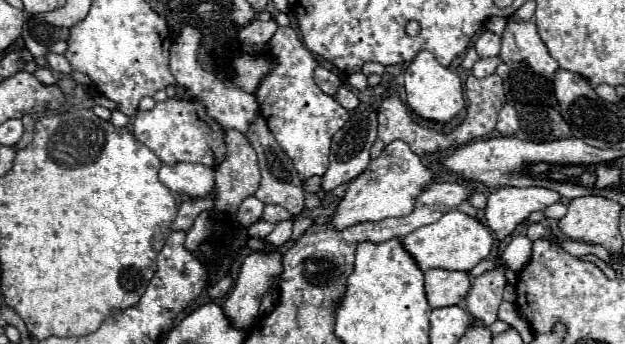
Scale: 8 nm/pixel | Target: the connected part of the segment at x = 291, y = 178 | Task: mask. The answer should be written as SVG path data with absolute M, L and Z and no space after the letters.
M257 113L257 117L253 119L253 123L249 125L249 129L245 131L245 137L247 137L249 145L255 149L257 157L259 157L259 167L261 167L261 185L259 185L255 197L259 201L263 201L263 203L275 203L275 205L285 207L291 213L291 217L295 219L303 211L303 207L305 207L301 179L299 179L297 169L293 167L293 161L287 157L287 153L275 141L275 137L269 131L267 121L261 117L261 113Z

